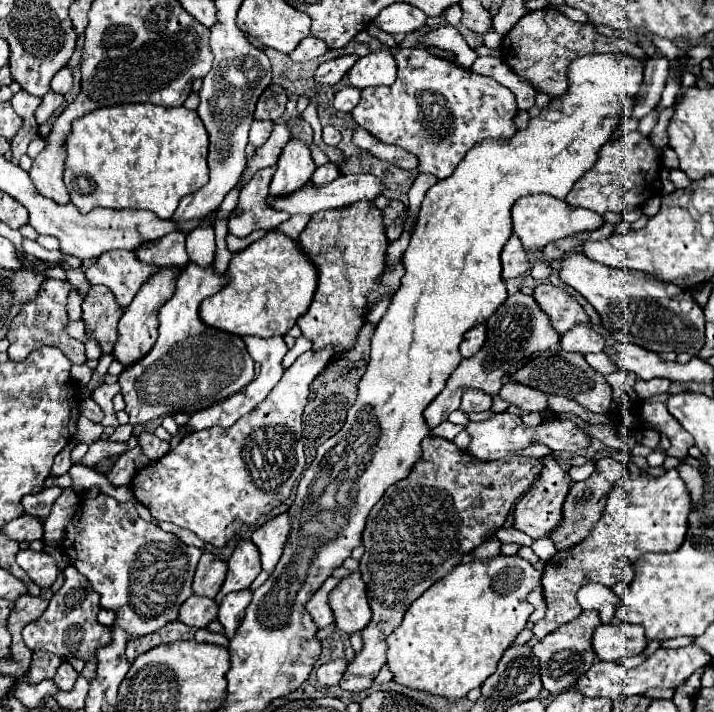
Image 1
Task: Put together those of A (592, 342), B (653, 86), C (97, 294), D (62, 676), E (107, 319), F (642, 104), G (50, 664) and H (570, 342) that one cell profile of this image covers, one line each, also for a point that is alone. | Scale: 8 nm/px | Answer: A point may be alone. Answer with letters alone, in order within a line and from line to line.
A H
B F
C E
D
G

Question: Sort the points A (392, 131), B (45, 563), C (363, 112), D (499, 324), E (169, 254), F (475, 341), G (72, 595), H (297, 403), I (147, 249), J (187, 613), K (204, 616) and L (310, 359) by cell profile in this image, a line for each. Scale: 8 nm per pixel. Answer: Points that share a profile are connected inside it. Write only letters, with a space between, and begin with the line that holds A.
A C
B
D
E I
F
G
H L
J K

